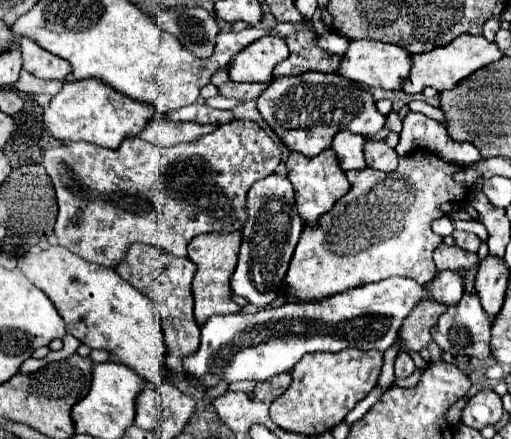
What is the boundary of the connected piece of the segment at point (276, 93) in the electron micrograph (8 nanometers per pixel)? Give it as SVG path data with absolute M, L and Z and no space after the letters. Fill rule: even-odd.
M305 72L299 76L275 78L257 98L257 108L281 142L291 152L301 152L303 156L317 156L327 150L339 130L347 128L353 134L371 138L385 126L385 116L375 108L371 94L339 74Z

